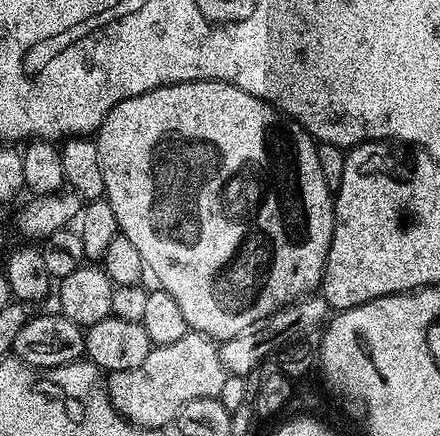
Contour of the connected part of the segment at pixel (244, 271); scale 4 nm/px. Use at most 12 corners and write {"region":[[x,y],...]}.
{"region":[[224,81],[99,125],[105,200],[188,330],[320,288],[315,138]]}

